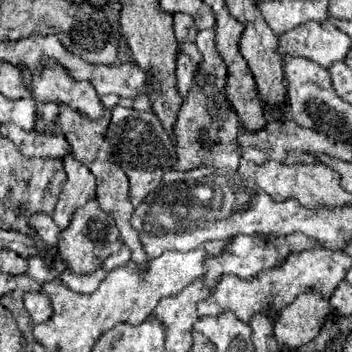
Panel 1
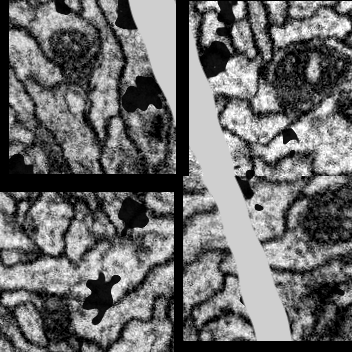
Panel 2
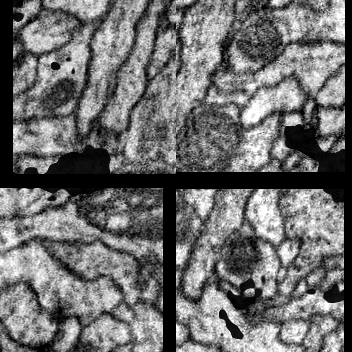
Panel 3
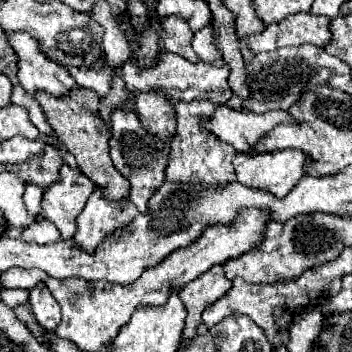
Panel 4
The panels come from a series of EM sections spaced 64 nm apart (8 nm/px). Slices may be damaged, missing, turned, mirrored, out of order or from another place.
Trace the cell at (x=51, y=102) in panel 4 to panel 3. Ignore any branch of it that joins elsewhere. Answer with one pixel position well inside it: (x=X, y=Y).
(x=254, y=150)

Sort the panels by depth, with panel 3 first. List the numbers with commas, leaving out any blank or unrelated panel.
3, 1, 4, 2

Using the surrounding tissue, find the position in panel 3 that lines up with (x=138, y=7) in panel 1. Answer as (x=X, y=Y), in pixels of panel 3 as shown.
(x=217, y=5)

